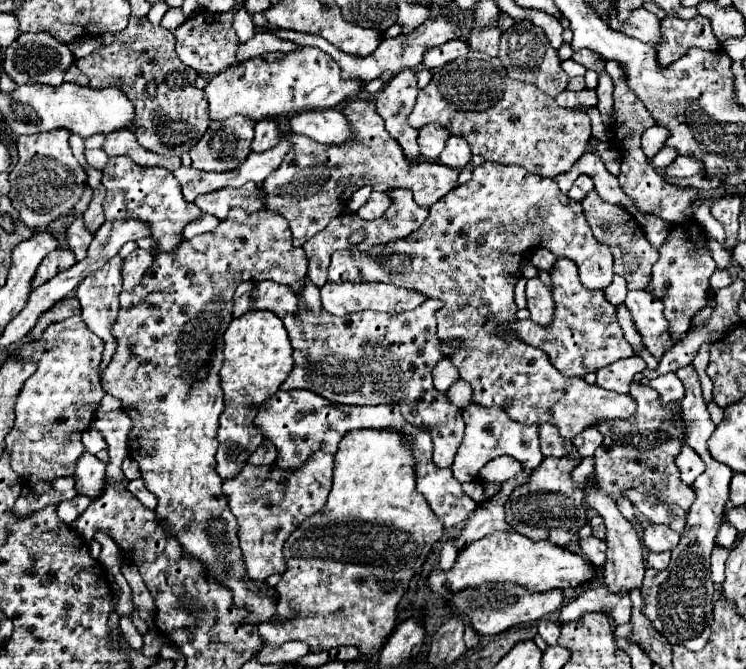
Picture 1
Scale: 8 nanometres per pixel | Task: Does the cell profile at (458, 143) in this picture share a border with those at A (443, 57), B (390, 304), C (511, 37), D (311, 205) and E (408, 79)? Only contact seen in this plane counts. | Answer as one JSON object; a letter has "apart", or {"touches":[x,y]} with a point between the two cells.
{"A":"apart","B":"apart","C":"apart","D":{"touches":[448,166]},"E":"apart"}

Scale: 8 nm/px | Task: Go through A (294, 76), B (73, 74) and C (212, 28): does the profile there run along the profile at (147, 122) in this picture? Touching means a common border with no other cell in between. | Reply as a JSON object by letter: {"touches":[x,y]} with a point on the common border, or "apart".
{"A":{"touches":[208,104]},"B":{"touches":[83,72]},"C":{"touches":[179,57]}}

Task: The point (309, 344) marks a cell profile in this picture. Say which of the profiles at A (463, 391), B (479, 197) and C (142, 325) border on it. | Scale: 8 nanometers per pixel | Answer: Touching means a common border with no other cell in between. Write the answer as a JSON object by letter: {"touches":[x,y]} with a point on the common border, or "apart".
{"A":{"touches":[452,402]},"B":{"touches":[436,318]},"C":{"touches":[285,283]}}

